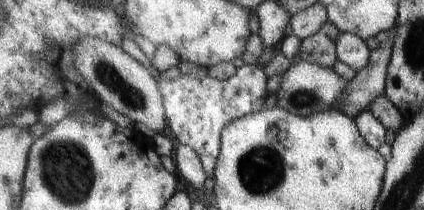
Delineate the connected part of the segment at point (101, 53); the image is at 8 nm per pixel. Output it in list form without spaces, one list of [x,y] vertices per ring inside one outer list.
[[[98,37],[80,39],[80,43],[76,43],[76,55],[79,56],[76,67],[94,89],[99,101],[130,118],[132,123],[146,125],[154,134],[163,134],[163,131],[169,128],[158,82],[140,61],[130,57],[121,47],[102,41]]]

